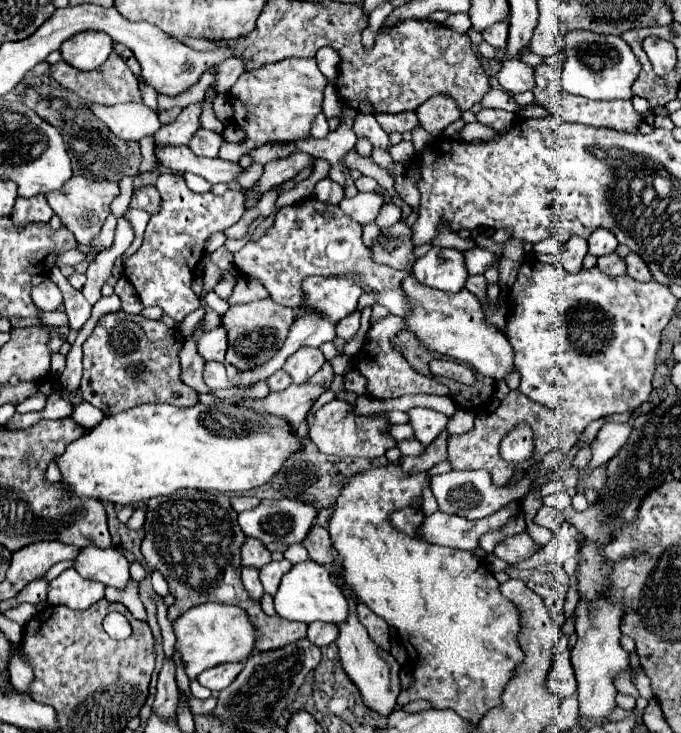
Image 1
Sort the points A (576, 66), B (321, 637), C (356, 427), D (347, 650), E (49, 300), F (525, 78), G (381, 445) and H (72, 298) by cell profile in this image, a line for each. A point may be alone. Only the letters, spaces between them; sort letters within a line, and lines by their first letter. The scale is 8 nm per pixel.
A
B
C G
D
E
F
H

